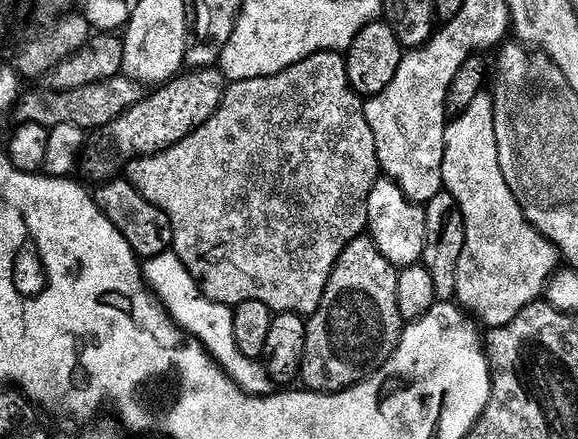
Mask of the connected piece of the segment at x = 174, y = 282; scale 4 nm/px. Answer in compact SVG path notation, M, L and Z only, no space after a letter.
M168 250L160 254L160 256L150 257L142 265L141 271L146 287L153 293L154 299L165 309L166 315L188 337L198 341L209 353L211 360L243 392L247 394L258 393L256 391L262 386L265 376L260 369L260 373L255 369L258 368L256 361L245 358L245 354L241 354L241 350L237 350L237 342L233 336L234 311L228 305L218 304L209 298L205 298L203 291L195 284L189 270L185 270L185 266L179 261L174 251Z

